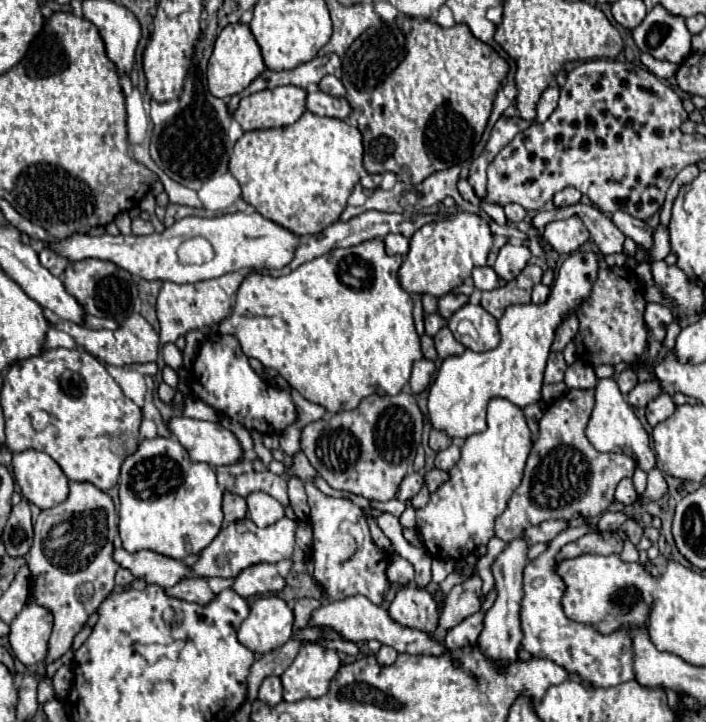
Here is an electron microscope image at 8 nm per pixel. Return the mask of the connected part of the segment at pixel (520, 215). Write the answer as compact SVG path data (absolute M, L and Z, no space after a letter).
M506 204L506 206L504 206L504 212L506 212L508 222L512 222L512 224L522 222L522 220L526 218L526 210L524 210L520 204Z

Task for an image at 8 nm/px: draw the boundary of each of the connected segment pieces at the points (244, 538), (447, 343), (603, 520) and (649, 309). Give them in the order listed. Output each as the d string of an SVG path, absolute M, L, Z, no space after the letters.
M286 516L268 528L258 528L250 518L238 520L220 530L220 534L212 540L212 544L200 552L196 564L190 570L194 576L200 576L200 578L214 578L214 576L236 578L244 568L248 568L252 564L260 564L260 562L276 564L278 560L292 556L292 550L296 546L294 544L296 526L298 526L298 522L292 518L286 518Z
M444 326L436 336L434 336L434 344L436 344L436 352L438 352L438 358L446 358L446 356L460 356L466 348L454 340L452 332L448 330L448 326Z
M604 512L600 516L600 522L598 522L598 530L618 530L624 522L628 520L628 516L624 512Z
M648 304L648 306L646 306L644 320L646 320L646 324L650 326L652 336L662 342L664 336L666 336L666 328L668 328L668 324L674 320L674 316L672 316L672 312L670 312L666 306Z

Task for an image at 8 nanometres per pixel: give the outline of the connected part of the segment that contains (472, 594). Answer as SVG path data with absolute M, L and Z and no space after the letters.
M474 574L472 578L466 578L462 584L452 588L452 592L448 594L446 604L442 608L438 628L432 636L438 636L438 640L444 640L450 628L454 628L464 618L468 618L480 610L480 604L482 604L482 600L478 598L480 586L482 586L482 580L478 574Z

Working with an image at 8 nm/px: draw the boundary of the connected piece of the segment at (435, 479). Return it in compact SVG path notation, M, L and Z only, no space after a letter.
M432 468L432 470L424 470L424 482L426 482L426 486L428 486L428 490L430 492L434 492L444 480L448 480L448 474L444 472L444 470L438 470L438 468Z

